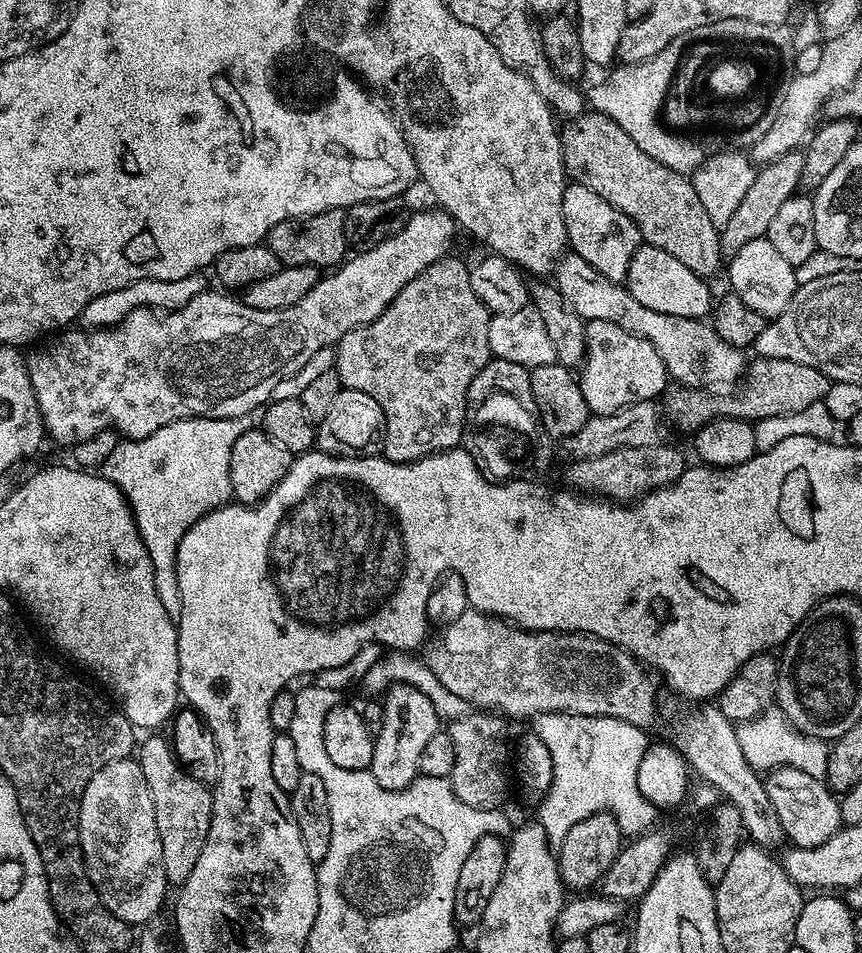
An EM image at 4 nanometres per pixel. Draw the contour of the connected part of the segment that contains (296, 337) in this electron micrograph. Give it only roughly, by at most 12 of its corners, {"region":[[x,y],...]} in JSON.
{"region":[[413,211],[286,310],[206,290],[26,360],[45,433],[137,440],[267,405],[458,225]]}

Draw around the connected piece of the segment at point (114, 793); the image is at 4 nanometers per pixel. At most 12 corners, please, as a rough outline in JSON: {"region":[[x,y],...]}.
{"region":[[139,759],[90,778],[78,830],[105,910],[154,919],[170,885]]}

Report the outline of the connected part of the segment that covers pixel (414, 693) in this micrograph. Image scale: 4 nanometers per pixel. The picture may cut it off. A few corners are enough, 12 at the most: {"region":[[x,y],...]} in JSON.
{"region":[[409,684],[384,693],[370,771],[410,786],[441,731],[430,698]]}

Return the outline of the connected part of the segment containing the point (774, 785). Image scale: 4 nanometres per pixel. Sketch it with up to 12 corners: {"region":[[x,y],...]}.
{"region":[[784,766],[767,797],[793,847],[812,849],[843,827],[823,779]]}

